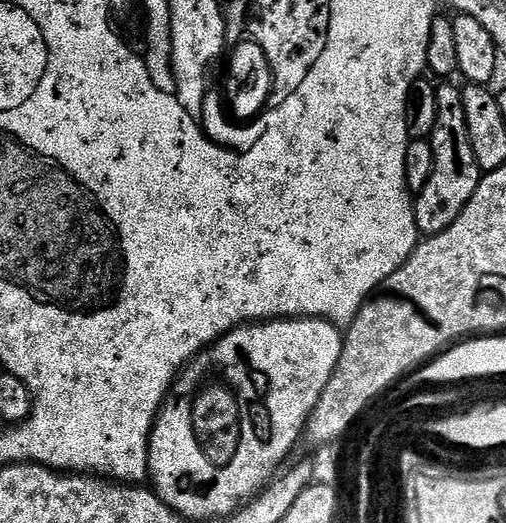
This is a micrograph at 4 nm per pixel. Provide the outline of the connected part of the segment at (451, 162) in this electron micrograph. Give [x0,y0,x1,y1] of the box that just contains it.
[413,81,483,237]

